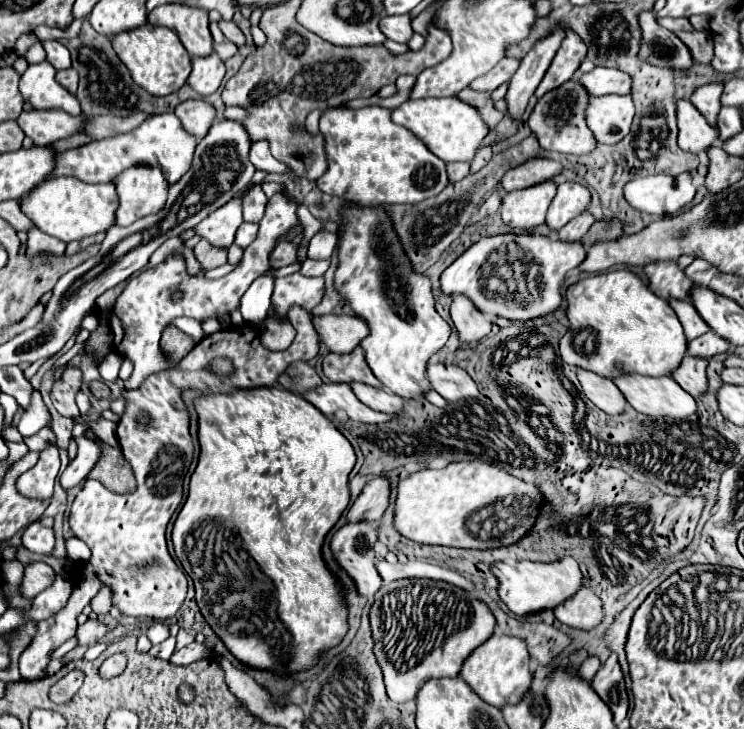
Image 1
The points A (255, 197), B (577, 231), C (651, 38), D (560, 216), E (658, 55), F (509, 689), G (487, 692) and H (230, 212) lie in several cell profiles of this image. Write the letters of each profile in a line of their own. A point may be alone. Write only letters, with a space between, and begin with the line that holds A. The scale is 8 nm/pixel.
A
B
C E
D
F G
H

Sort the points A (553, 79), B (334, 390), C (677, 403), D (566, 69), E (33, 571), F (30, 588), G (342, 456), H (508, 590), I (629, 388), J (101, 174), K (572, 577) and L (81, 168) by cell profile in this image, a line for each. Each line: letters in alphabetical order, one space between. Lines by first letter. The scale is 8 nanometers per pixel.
A D
B
C I
E F
G
H K
J L

